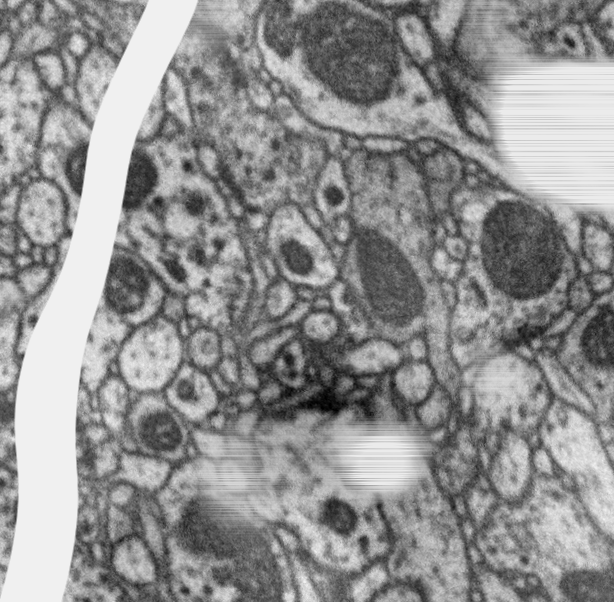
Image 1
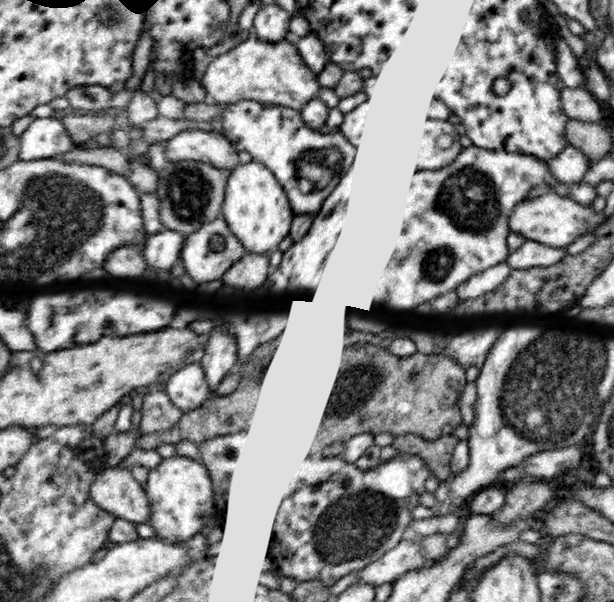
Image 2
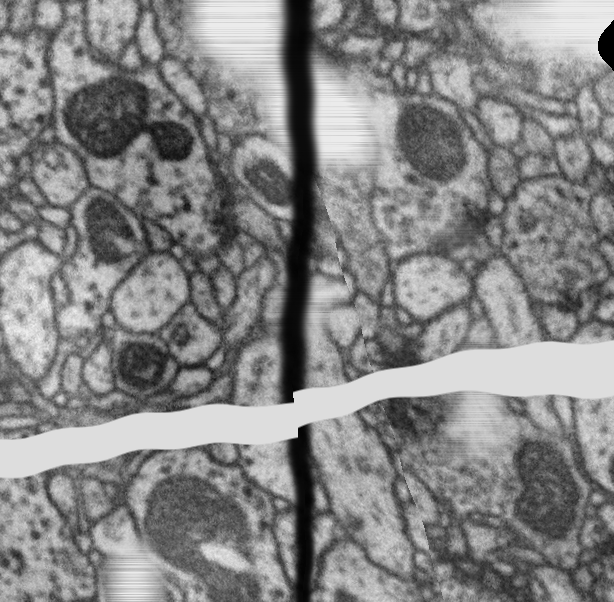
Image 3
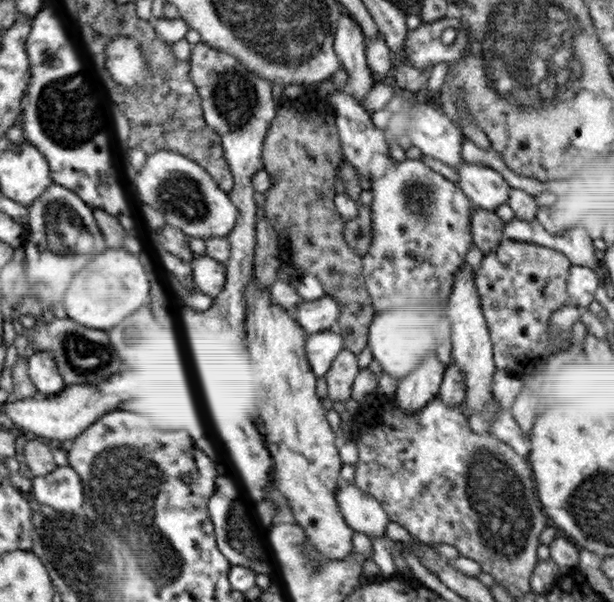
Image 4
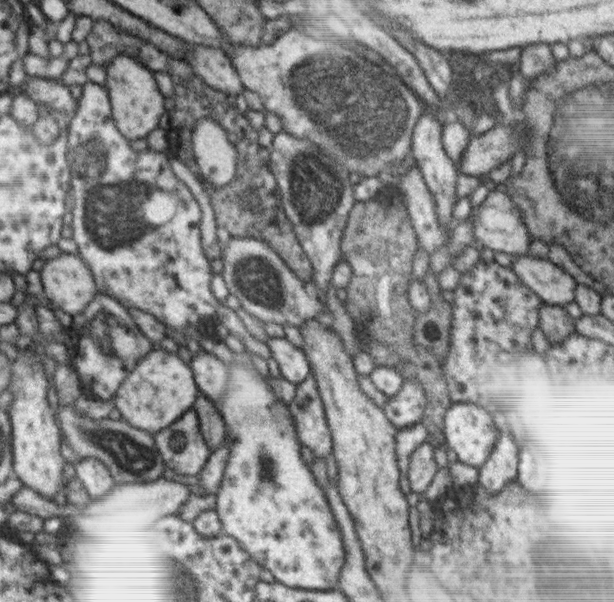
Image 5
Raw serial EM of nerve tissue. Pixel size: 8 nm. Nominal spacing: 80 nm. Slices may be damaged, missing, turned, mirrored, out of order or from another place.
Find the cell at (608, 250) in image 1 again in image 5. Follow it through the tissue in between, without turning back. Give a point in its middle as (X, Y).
(552, 286)

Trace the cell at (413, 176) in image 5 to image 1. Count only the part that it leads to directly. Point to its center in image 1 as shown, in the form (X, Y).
(512, 289)

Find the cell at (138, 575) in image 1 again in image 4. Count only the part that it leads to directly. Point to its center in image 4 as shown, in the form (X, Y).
(61, 490)

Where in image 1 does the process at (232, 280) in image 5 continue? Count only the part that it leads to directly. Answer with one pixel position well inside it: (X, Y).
(303, 256)

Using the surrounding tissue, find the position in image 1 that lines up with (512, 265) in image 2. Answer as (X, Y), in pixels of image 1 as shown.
(186, 119)

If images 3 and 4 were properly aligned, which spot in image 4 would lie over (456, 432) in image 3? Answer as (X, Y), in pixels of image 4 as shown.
(418, 460)

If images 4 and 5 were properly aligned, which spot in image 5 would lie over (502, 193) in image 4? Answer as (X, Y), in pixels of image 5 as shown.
(574, 293)

